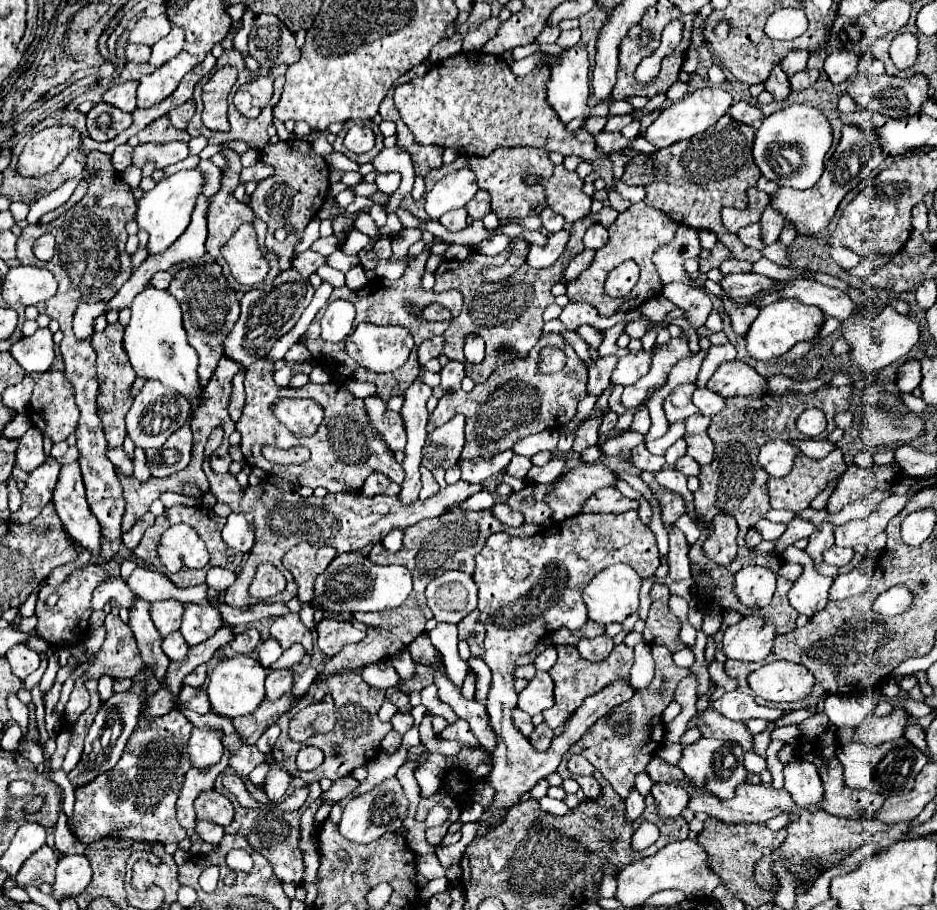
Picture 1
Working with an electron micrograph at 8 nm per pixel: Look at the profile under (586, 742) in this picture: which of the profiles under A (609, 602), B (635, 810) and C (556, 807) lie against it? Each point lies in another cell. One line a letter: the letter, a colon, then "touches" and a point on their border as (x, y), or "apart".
A: apart
B: touches (628, 792)
C: apart

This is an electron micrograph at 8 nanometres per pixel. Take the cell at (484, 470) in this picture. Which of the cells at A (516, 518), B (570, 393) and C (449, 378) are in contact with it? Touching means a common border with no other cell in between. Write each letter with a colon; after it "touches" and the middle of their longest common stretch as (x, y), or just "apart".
A: apart
B: touches (485, 458)
C: apart

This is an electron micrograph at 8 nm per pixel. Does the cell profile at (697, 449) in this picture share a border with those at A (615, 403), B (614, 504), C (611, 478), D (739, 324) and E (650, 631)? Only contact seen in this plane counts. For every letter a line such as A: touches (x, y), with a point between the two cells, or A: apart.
A: apart
B: apart
C: apart
D: apart
E: apart

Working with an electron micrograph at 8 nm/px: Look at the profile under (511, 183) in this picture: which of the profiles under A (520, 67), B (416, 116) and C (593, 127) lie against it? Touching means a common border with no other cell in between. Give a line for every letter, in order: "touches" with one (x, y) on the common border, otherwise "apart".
A: apart
B: touches (509, 147)
C: apart

